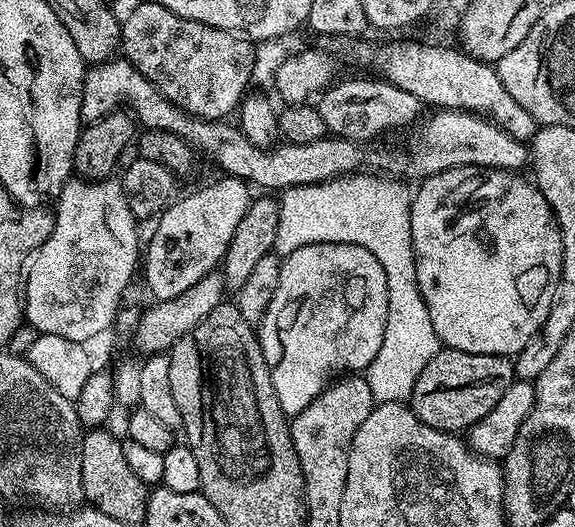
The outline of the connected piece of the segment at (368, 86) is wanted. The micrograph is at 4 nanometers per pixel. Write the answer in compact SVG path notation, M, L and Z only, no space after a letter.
M361 75L356 81L336 80L334 84L323 90L317 101L321 119L325 119L328 134L337 137L348 137L350 141L371 143L374 137L382 133L391 133L394 129L403 129L406 125L414 126L420 120L421 103L417 95L409 95L409 91L401 91L393 83L382 79L370 81L367 75Z

